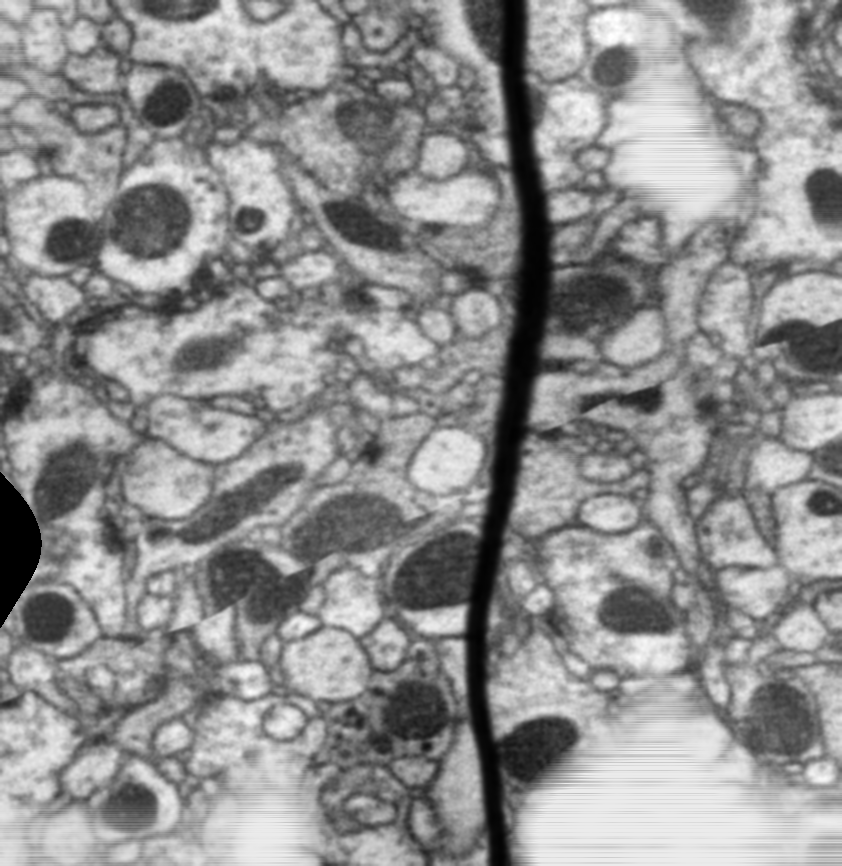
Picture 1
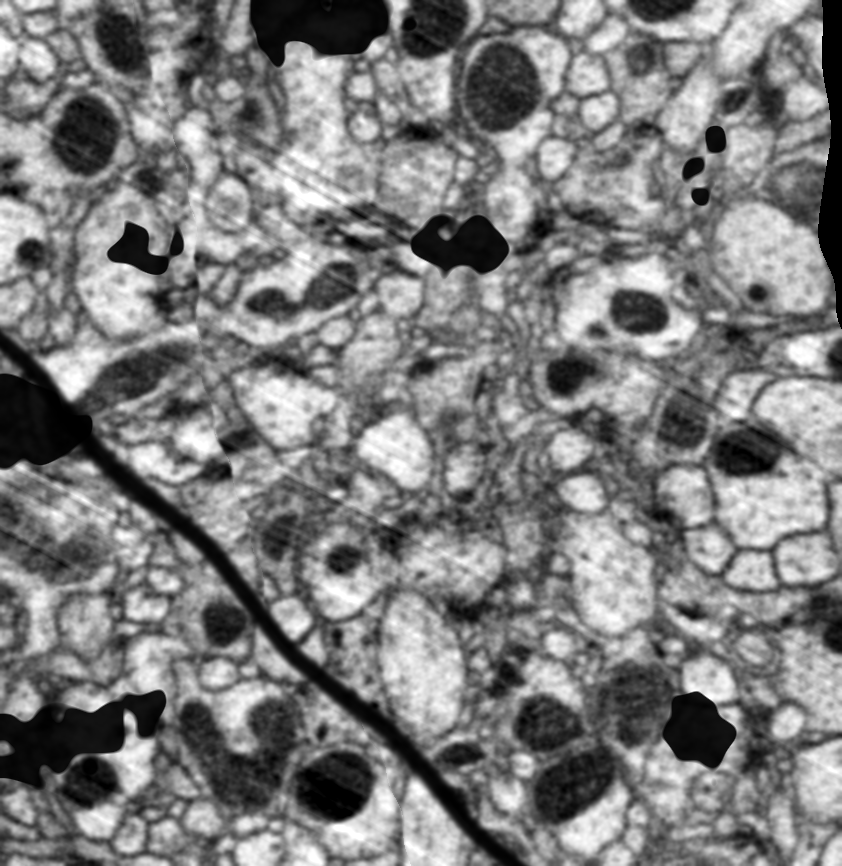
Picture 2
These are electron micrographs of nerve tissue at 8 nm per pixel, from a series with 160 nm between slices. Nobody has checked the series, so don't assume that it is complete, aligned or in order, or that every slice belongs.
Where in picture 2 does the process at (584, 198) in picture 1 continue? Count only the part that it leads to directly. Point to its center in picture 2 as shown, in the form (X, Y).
(554, 156)

